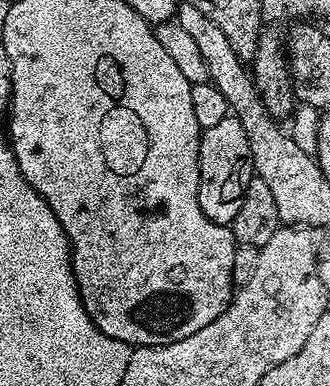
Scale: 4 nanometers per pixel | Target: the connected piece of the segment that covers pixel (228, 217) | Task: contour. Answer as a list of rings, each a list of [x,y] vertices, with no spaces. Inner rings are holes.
[[[228,117],[218,125],[202,129],[199,137],[199,193],[201,213],[209,221],[231,225],[245,201],[245,191],[250,179],[255,177],[253,149],[249,149],[249,137],[245,137],[245,125],[234,117]]]

